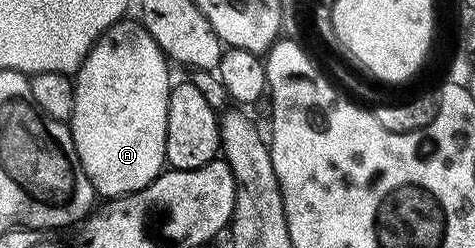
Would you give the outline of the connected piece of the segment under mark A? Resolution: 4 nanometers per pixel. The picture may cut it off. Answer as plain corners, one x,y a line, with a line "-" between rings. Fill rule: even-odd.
129,17
122,18
116,23
112,23
107,30
97,38
93,48
87,53
87,57
79,64
75,71
75,109
71,120
71,130
73,132
73,140
75,141
75,149
79,153
79,161
83,165
83,169
87,173
87,177
91,181
94,192
102,197
114,197
120,195
130,195
132,191
142,191
152,179
156,179
166,166
165,161
165,138
167,137
167,105
169,104
169,92
171,90
171,82
169,83
169,67
170,60
164,51
155,41
155,37
151,37
151,33
145,24
140,21
132,23

